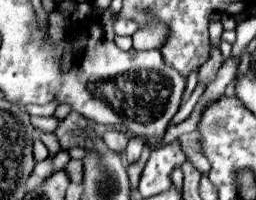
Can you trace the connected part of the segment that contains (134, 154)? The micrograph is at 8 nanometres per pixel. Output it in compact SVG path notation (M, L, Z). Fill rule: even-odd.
M132 139L132 141L128 143L128 147L126 147L126 159L128 159L130 163L138 161L138 159L140 159L140 153L142 153L142 147L144 147L144 143L142 143L142 141Z

